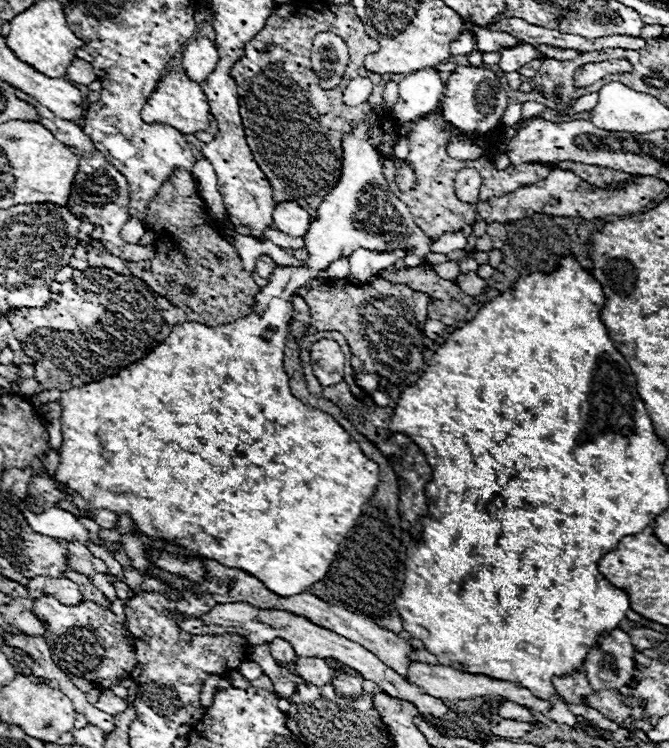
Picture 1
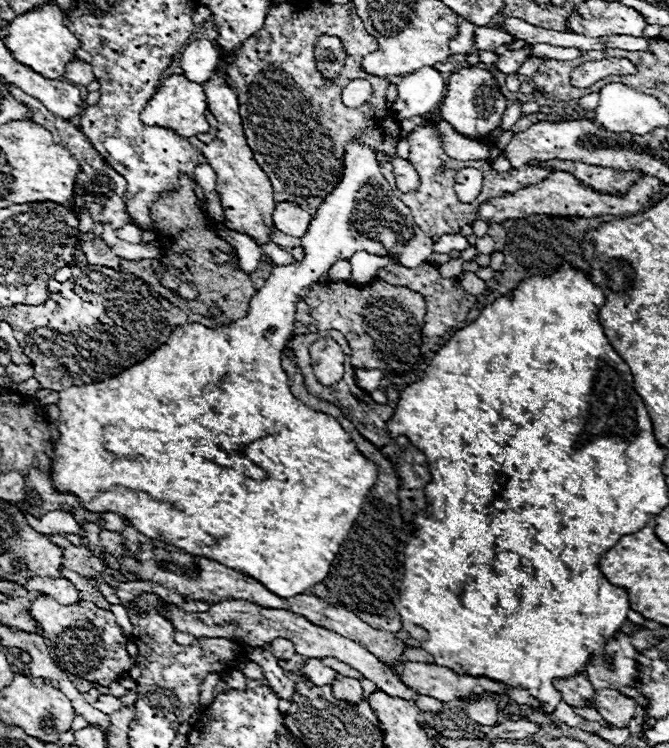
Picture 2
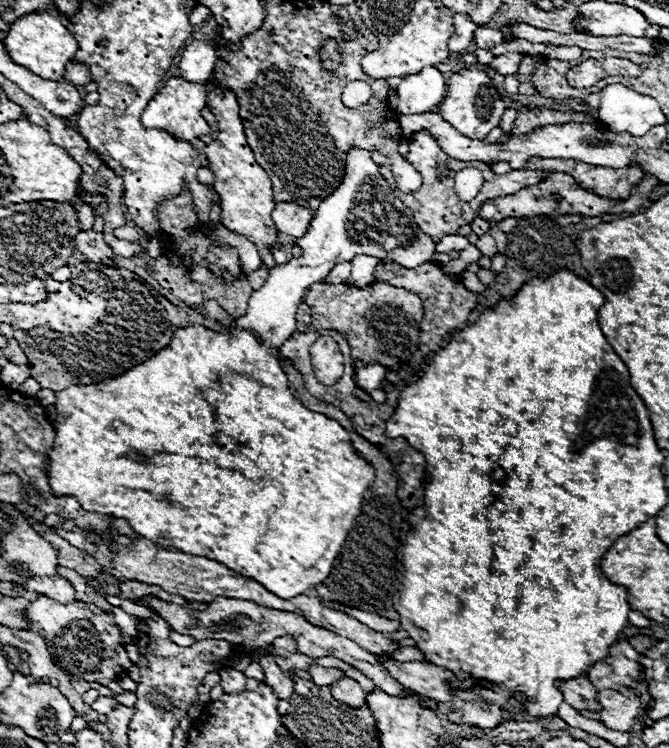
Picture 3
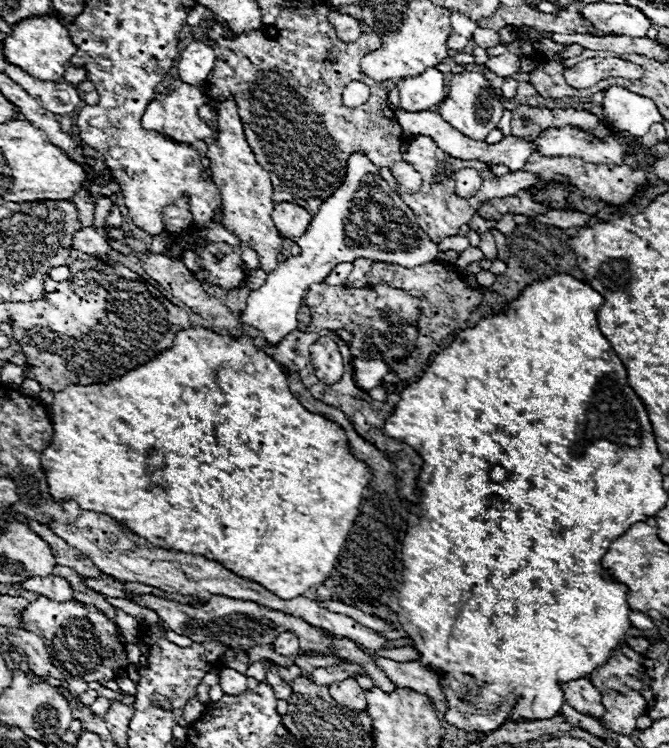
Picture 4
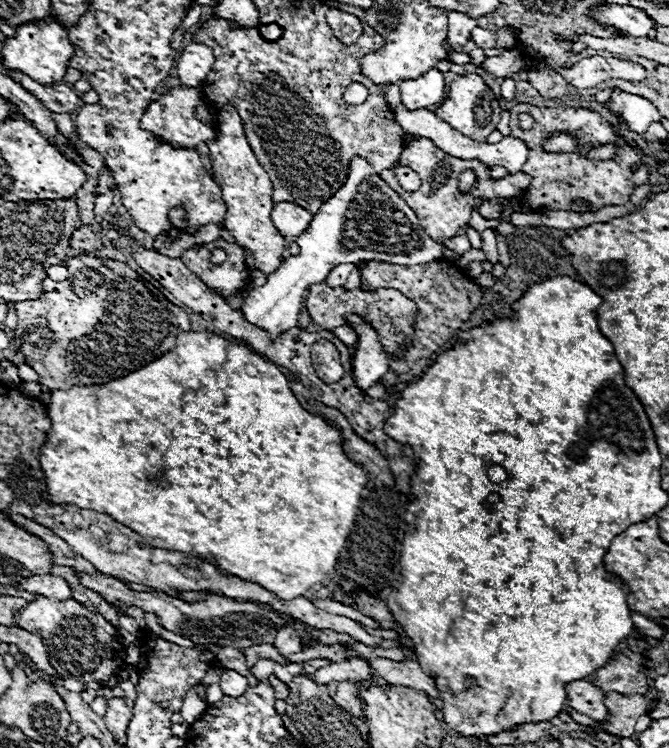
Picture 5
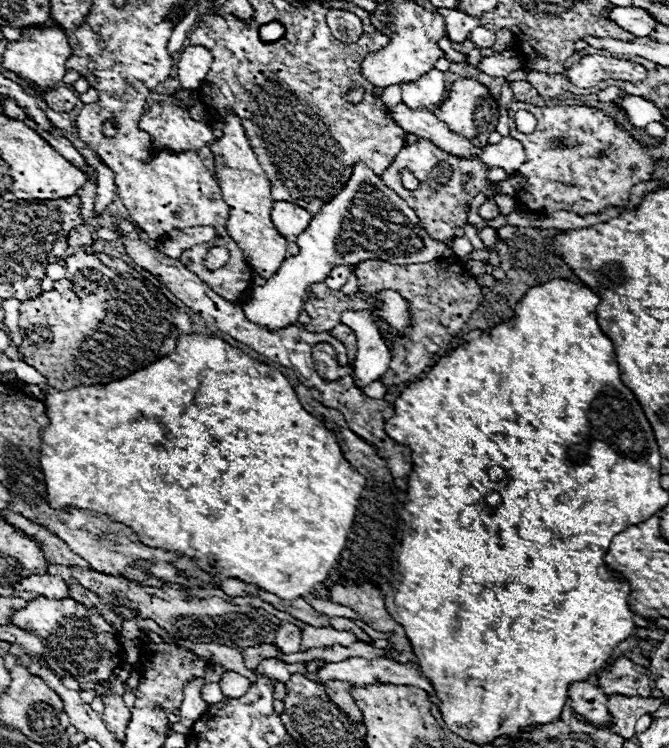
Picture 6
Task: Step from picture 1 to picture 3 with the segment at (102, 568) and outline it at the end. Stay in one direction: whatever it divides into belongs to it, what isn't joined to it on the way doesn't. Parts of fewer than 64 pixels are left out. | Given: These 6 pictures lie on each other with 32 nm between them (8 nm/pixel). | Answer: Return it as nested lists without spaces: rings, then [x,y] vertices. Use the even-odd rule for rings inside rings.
[[[32,524],[32,528],[36,528],[36,532],[40,532],[44,538],[48,538],[48,540],[56,546],[60,566],[72,568],[72,570],[76,570],[76,572],[78,572],[80,576],[84,576],[84,578],[96,578],[96,576],[102,574],[98,562],[96,562],[92,556],[88,556],[86,552],[70,546],[64,538],[60,538],[60,536],[54,534],[52,530],[40,530],[40,526],[36,526],[36,524]]]

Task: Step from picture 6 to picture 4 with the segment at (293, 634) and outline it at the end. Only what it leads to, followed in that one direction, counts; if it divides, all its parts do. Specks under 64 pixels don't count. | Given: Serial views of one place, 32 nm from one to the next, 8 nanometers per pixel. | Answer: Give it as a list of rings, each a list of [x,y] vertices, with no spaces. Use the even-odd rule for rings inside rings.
[[[286,630],[284,634],[280,634],[280,638],[276,638],[276,642],[272,642],[272,646],[274,646],[274,650],[276,650],[278,654],[282,654],[282,656],[292,656],[292,654],[298,654],[298,652],[300,652],[296,634],[292,634],[292,632],[288,632],[288,630]]]

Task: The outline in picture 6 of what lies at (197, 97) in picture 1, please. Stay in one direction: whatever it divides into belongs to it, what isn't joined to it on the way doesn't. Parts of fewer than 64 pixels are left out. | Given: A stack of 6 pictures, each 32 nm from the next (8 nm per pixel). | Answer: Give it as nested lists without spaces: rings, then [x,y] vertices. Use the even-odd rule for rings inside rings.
[[[182,90],[182,92],[176,92],[172,98],[160,102],[160,104],[154,104],[140,120],[140,130],[148,132],[150,138],[152,138],[152,150],[172,150],[172,152],[198,152],[202,146],[210,144],[216,140],[216,136],[212,134],[212,130],[202,124],[202,122],[196,122],[190,118],[190,112],[184,112],[180,106],[178,106],[178,100],[188,100],[190,96],[190,90]]]

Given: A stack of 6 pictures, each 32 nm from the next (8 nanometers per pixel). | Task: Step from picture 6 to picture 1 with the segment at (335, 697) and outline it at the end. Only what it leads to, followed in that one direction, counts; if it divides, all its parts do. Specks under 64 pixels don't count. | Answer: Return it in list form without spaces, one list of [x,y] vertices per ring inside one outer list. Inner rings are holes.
[[[336,670],[336,676],[332,678],[332,686],[338,696],[358,698],[362,694],[362,676],[350,676]]]

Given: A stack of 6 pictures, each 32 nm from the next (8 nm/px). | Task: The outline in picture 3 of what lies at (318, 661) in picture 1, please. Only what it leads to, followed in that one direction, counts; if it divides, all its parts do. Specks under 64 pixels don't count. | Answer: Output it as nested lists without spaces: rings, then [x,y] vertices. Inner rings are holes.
[[[312,664],[308,672],[312,676],[312,682],[318,684],[318,686],[330,686],[332,682],[344,678],[344,672],[338,670],[338,668],[322,668],[322,666],[316,666],[316,664]]]

